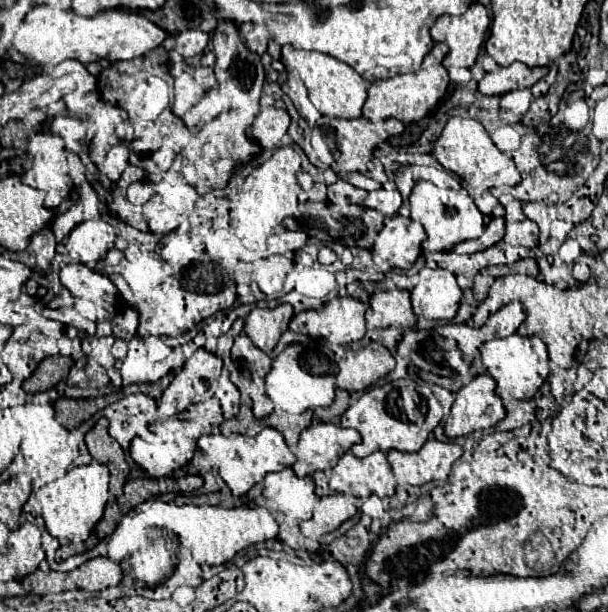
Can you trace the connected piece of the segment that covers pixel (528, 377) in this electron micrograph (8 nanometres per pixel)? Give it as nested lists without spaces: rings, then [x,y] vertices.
[[[511,334],[507,338],[493,338],[485,342],[481,348],[481,362],[487,370],[487,374],[497,382],[495,394],[501,400],[527,400],[531,398],[543,384],[543,380],[549,376],[549,354],[547,346],[541,342],[541,338],[531,336],[517,336]]]

